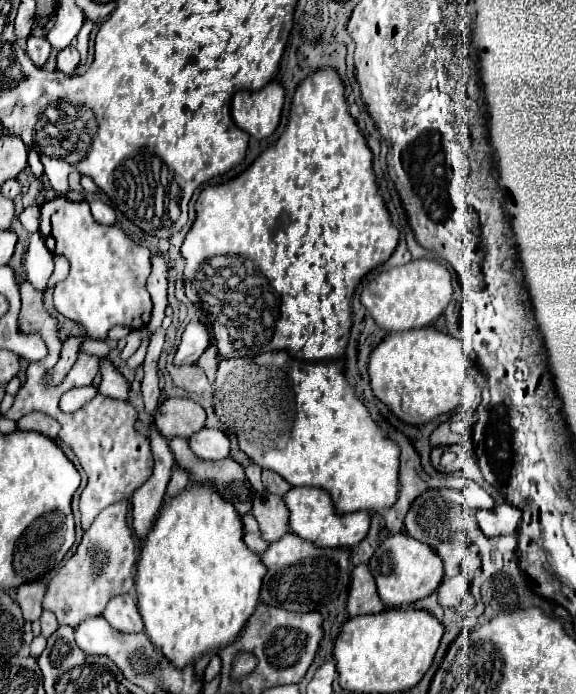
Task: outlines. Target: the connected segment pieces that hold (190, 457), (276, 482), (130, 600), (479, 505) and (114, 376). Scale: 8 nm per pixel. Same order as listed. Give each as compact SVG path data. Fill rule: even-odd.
M185 438L169 440L169 448L175 456L175 462L179 466L183 466L185 470L189 470L193 474L195 482L203 484L203 482L211 480L217 486L217 490L223 494L223 498L227 502L231 502L241 516L251 512L255 492L253 492L249 480L245 478L245 470L241 464L237 464L233 458L227 458L227 462L199 460L191 452L189 442Z
M263 470L263 484L265 484L265 488L267 488L269 492L279 494L279 496L285 496L287 490L291 488L279 474L275 474L275 472L267 472L267 470Z
M127 592L127 594L119 594L117 598L111 598L103 618L119 632L123 634L135 634L135 632L143 632L143 622L141 616L137 612L137 604L135 604L135 594Z
M467 482L465 490L463 490L463 496L465 496L465 504L471 508L471 510L491 510L495 506L493 498L475 482Z
M107 358L101 360L99 366L101 372L101 386L99 386L99 394L113 398L113 400L129 400L129 382L125 380L125 376L113 366L113 362L109 362Z

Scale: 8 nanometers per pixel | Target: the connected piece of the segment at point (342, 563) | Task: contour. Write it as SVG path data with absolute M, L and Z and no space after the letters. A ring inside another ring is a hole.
M285 534L281 540L269 544L265 554L261 554L261 560L267 568L261 586L261 600L269 606L291 612L313 612L323 604L331 604L349 588L351 552L347 548L319 548L297 534Z

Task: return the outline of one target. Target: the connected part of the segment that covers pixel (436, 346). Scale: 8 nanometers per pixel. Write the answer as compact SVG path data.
M431 326L391 332L369 358L373 394L407 424L425 424L459 406L459 384L467 378L469 360L463 342Z

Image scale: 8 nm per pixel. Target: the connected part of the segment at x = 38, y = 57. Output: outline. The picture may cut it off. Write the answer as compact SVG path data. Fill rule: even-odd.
M27 42L27 56L33 60L35 66L43 68L43 64L47 62L51 52L49 42Z

